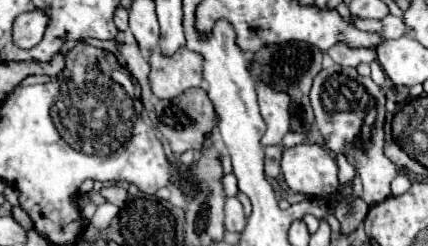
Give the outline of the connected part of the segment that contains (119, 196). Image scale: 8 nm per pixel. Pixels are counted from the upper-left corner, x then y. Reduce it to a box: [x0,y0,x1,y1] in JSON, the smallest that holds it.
[101,185,129,207]

